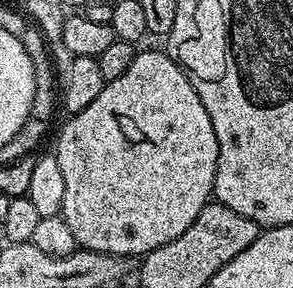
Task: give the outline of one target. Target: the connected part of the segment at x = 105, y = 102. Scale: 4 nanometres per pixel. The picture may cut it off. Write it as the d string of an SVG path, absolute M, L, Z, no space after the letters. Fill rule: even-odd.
M140 50L135 56L133 65L129 65L129 69L125 69L125 73L117 77L117 81L104 83L101 93L97 93L94 101L85 109L74 112L68 118L71 120L59 131L59 140L55 143L53 154L61 165L61 173L65 177L65 201L61 214L69 229L73 229L76 244L84 251L124 257L148 255L153 249L161 245L169 245L169 241L181 237L181 233L185 233L185 229L189 229L189 225L197 221L197 213L201 213L201 209L205 209L208 203L212 202L219 156L217 133L213 133L213 121L209 121L209 113L205 113L205 105L201 105L201 97L197 97L197 89L189 85L189 77L185 77L185 73L171 60L170 55L162 50L159 51Z

